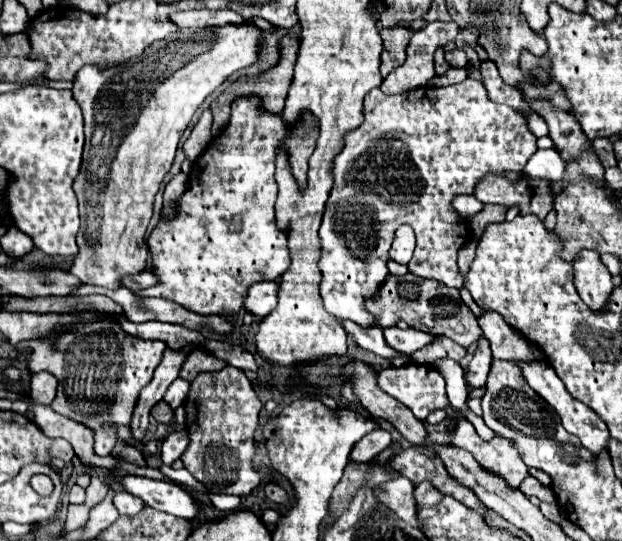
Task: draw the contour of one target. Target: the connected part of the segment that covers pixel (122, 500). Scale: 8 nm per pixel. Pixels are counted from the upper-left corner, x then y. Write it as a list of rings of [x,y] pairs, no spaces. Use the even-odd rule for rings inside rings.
[[[115,492],[113,504],[119,510],[119,514],[135,514],[137,510],[143,508],[143,500],[131,496],[129,492]]]

